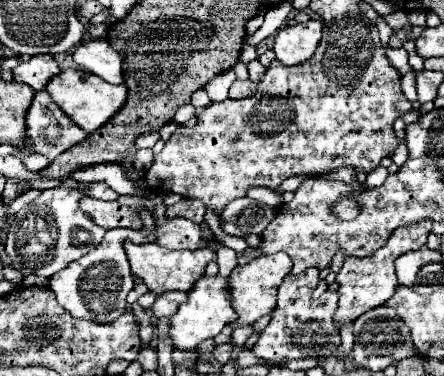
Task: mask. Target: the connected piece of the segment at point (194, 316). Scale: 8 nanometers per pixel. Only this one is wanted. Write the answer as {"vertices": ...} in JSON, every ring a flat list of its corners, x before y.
{"vertices":[[216,276,204,278,202,284,196,284,190,294,188,294,188,302,180,304,178,312,170,316,170,338,174,344,174,350,182,350,182,352,194,352,196,346,206,340,206,338,214,338,216,334,222,332,222,328,236,320,236,312,232,310,232,306,228,304,228,292,226,292,226,280,216,280]]}

